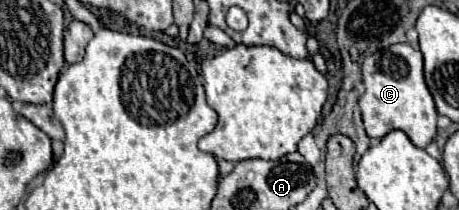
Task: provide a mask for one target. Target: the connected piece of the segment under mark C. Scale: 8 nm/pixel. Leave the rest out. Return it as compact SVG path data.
M394 44L374 52L362 64L364 94L358 104L366 134L370 138L384 138L390 130L402 130L414 146L424 148L436 136L436 106L432 94L426 88L422 74L422 52L410 44Z

